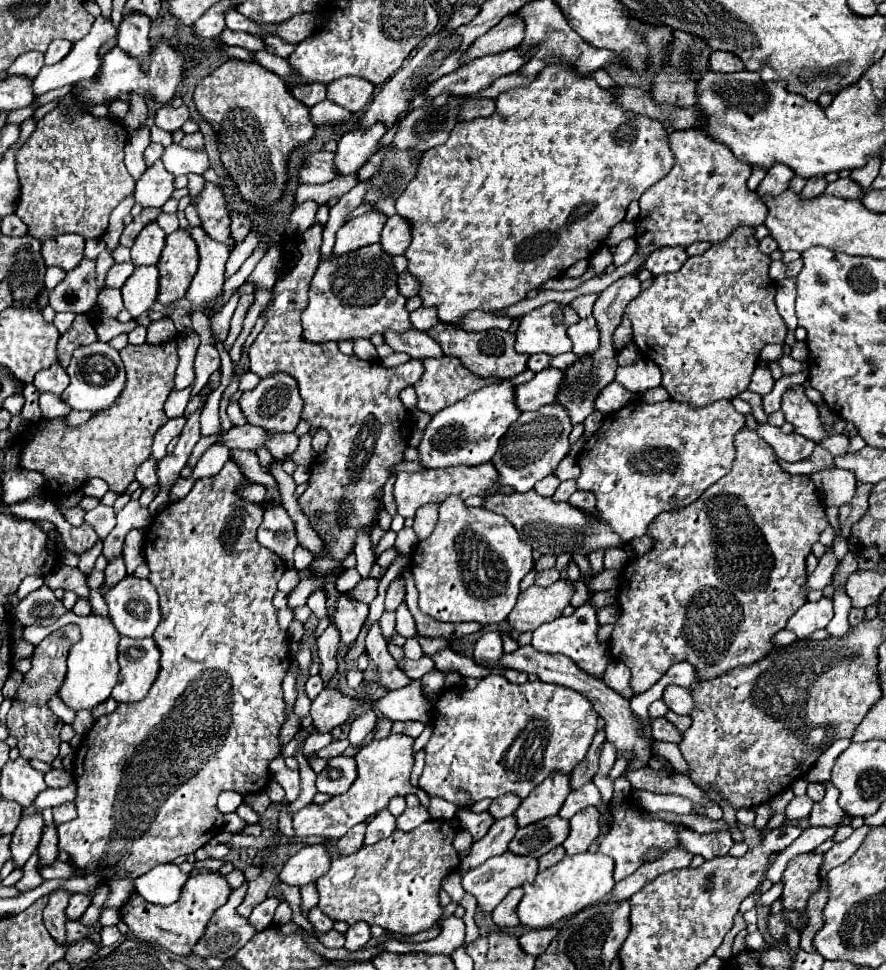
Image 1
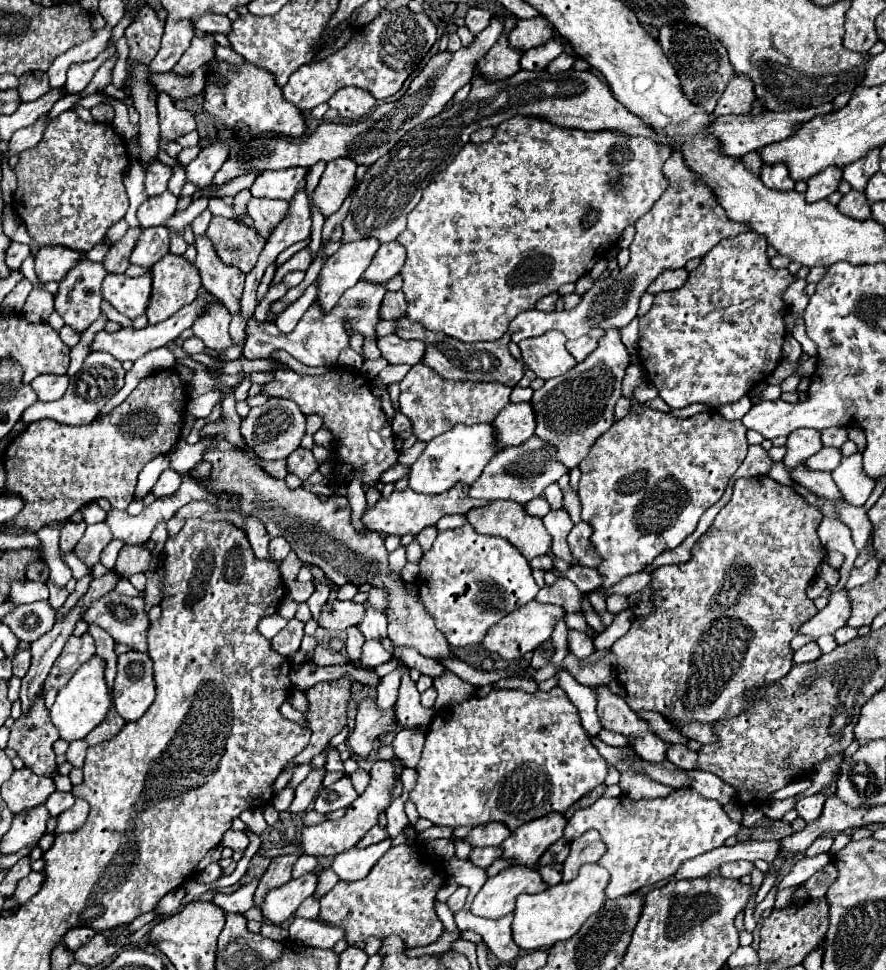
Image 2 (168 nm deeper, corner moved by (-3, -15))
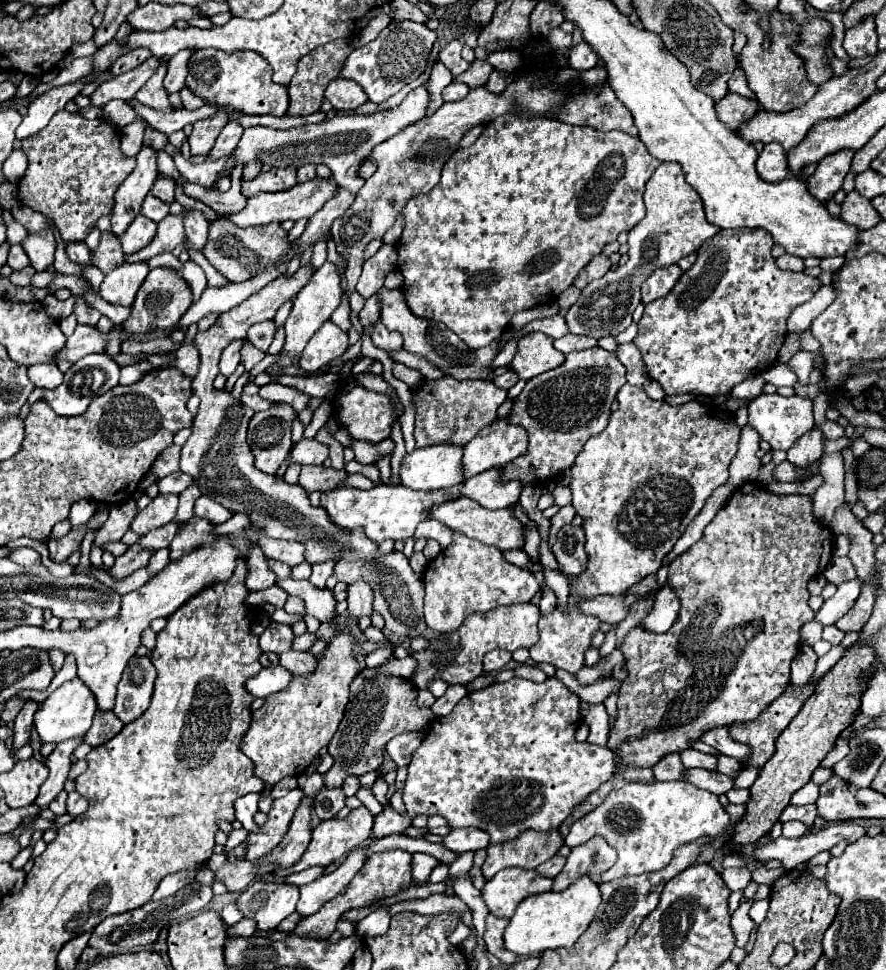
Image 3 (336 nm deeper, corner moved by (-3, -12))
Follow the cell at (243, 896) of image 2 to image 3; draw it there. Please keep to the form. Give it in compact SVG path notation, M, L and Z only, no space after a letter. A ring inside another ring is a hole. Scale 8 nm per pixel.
M229 903L229 905L225 905L223 911L221 911L221 919L223 919L225 925L235 925L237 921L243 919L243 915L239 913L239 909L237 909L235 903Z

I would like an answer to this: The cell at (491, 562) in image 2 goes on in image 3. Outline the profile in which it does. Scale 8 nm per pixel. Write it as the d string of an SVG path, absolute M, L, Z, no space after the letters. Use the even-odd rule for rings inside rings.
M455 533L453 545L443 549L429 561L425 573L425 623L429 629L447 633L461 625L471 613L487 613L499 605L527 603L539 591L539 583L531 571L505 561L497 547L483 545L461 533Z

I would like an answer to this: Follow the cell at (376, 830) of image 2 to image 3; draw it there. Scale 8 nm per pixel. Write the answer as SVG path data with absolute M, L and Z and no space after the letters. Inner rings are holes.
M513 677L505 683L493 683L485 689L467 693L447 717L437 717L419 749L413 753L407 781L403 787L405 815L385 807L375 817L375 837L400 834L411 827L417 815L441 815L451 827L475 827L489 833L489 843L505 843L517 839L523 831L557 831L569 817L573 807L583 803L601 783L615 773L615 755L607 747L579 743L575 729L579 727L579 697L571 693L559 679L551 677L543 683Z

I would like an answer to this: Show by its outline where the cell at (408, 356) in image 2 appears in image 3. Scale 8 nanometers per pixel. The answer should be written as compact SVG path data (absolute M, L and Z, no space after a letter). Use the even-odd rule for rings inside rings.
M377 321L377 323L373 325L373 331L371 331L369 337L373 339L373 345L379 347L379 349L383 349L383 351L397 351L397 349L403 347L403 337L401 337L401 333L385 329L385 325L383 325L381 321Z

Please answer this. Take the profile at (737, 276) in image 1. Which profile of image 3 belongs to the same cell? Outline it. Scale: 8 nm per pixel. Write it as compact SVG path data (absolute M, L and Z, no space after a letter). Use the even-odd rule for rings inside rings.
M721 229L697 251L697 261L681 275L677 285L661 299L645 305L639 321L639 333L633 343L639 347L647 375L655 379L667 395L723 395L765 367L777 363L777 353L787 335L791 311L809 301L821 287L817 277L805 273L781 271L775 265L771 247L775 241L765 229Z

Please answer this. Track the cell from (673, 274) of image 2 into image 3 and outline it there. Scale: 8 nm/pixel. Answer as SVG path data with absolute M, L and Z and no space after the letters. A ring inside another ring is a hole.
M667 265L661 269L655 269L653 275L649 275L641 283L641 303L651 303L659 297L665 297L677 283L677 279L683 275L683 271L677 265Z

